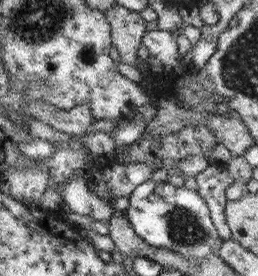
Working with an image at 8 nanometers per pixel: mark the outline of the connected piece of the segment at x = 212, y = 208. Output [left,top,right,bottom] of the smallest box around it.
[195,163,233,241]

